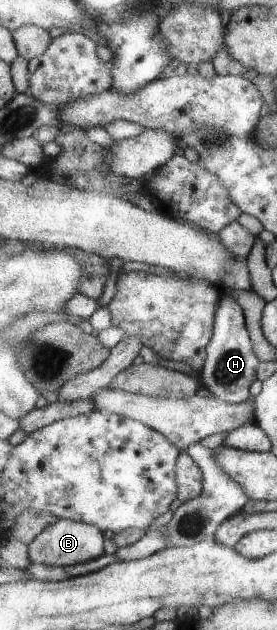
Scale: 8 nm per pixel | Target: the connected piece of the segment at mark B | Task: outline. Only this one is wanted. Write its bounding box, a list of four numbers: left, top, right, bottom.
[29,519,104,566]

